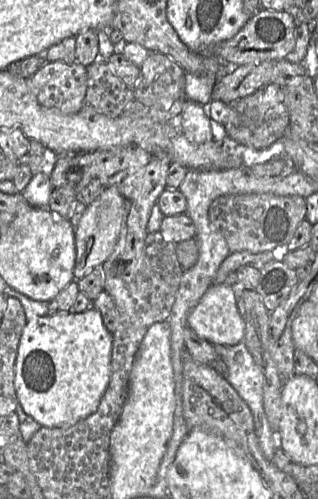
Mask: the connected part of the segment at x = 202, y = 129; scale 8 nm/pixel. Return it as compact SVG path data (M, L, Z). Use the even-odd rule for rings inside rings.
M191 101L180 113L180 132L197 144L213 141L211 119L205 105Z

